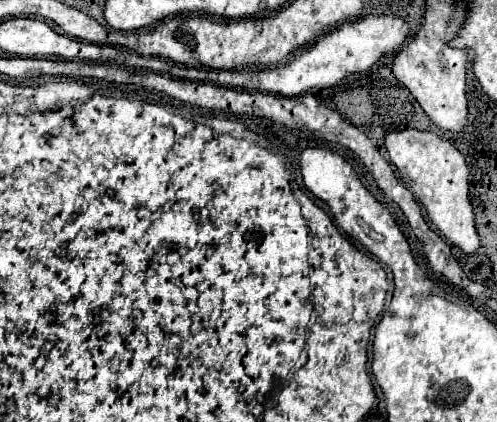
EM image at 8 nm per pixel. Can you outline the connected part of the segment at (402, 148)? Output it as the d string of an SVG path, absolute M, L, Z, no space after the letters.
M423 130L385 132L385 148L399 176L405 178L403 182L407 188L425 206L425 212L437 230L453 246L461 248L467 254L475 254L479 250L479 234L475 230L473 206L469 202L469 168L463 154L447 138Z

